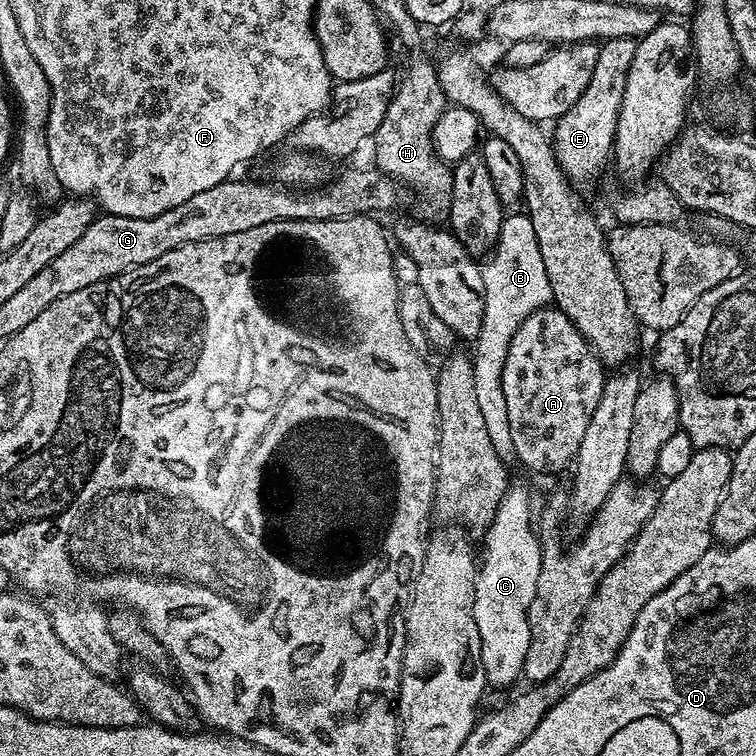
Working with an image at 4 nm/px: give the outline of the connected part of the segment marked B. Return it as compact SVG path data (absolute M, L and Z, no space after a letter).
M527 214L505 215L500 233L496 235L495 244L492 245L480 264L480 274L484 287L486 315L484 317L484 331L479 332L474 341L474 347L476 347L472 362L474 394L478 394L478 407L482 410L482 418L486 418L486 430L490 434L494 446L500 451L501 456L508 458L514 452L513 430L511 422L508 420L509 408L506 406L506 398L502 390L502 370L508 357L510 342L514 338L518 326L522 326L522 322L526 322L526 318L530 318L530 314L534 314L539 308L549 307L553 303L550 278L546 276L546 262L542 260L542 250L538 250L538 234L534 234L534 222L530 222Z

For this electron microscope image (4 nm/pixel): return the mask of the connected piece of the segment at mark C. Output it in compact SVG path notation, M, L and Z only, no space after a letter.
M509 487L487 536L484 561L479 561L476 573L472 613L480 635L484 673L489 685L495 686L521 679L526 650L530 648L528 611L530 602L534 602L534 590L538 590L538 574L542 570L540 538L534 527L533 513L532 516L528 513L528 496L522 489Z

